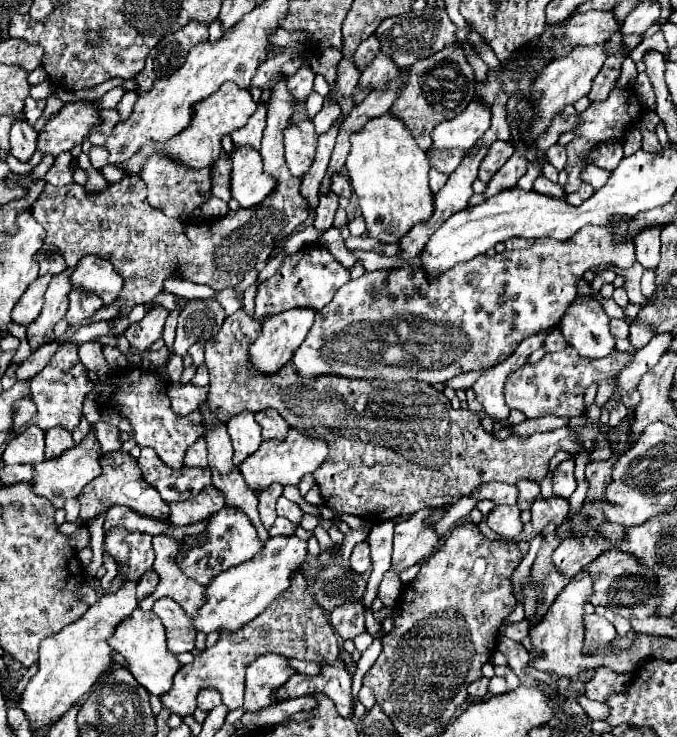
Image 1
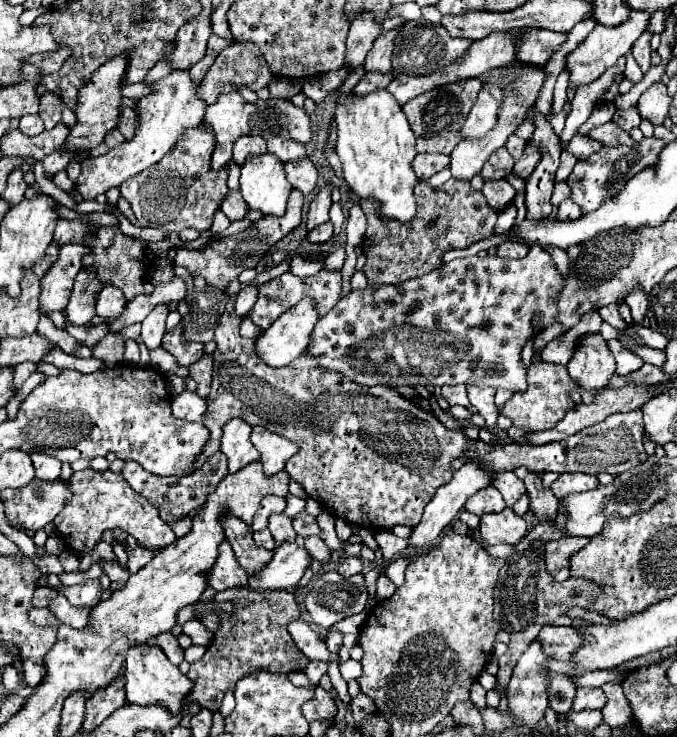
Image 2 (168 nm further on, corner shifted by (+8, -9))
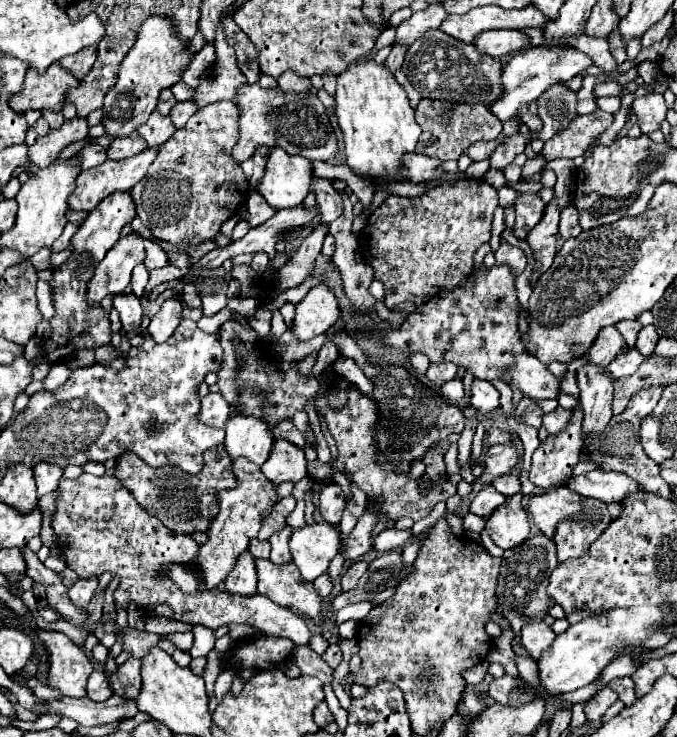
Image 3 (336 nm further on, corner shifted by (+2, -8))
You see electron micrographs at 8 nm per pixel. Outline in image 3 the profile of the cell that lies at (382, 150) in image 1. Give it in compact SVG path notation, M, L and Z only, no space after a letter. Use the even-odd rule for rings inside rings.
M357 60L337 76L335 100L337 100L335 112L337 112L339 126L343 132L343 142L345 142L347 166L351 170L367 176L369 180L373 180L375 176L381 176L381 174L391 174L391 176L399 178L401 172L405 172L403 154L415 152L421 130L419 130L419 124L415 122L415 110L411 108L409 98L407 98L405 90L397 84L395 76L389 70L385 70L383 64L375 64L373 60Z

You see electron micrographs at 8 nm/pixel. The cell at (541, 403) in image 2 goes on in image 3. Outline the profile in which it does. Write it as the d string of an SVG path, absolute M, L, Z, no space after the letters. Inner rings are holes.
M557 406L553 412L543 414L543 428L549 434L555 434L555 432L559 432L567 424L567 420L571 420L571 410Z

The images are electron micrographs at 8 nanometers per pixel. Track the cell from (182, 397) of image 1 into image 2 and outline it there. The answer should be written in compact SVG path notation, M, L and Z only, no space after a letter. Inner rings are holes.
M183 391L181 395L177 395L177 397L171 399L171 409L173 409L173 415L177 419L201 421L201 417L207 411L207 401L203 397L199 397L197 393Z

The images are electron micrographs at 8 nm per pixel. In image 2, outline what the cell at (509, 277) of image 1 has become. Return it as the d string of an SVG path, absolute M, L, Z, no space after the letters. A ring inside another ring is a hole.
M535 245L529 249L529 253L523 257L523 259L501 259L501 257L488 258L487 263L484 266L484 258L475 256L475 267L469 263L465 265L462 263L462 258L454 259L443 267L431 271L429 275L421 275L417 279L409 279L401 285L381 285L381 289L365 289L365 291L351 291L347 297L343 297L325 317L319 319L319 323L315 325L315 331L311 335L311 343L309 343L309 353L313 353L313 357L317 357L317 363L323 367L323 369L337 369L339 373L345 373L345 377L351 377L353 381L357 381L359 385L403 385L403 387L413 387L413 385L435 385L435 387L441 387L441 385L457 385L457 383L463 383L463 385L477 385L477 387L501 387L501 389L509 389L513 393L523 393L527 389L527 367L523 365L521 361L521 349L523 345L527 343L527 339L533 337L533 327L531 327L531 315L537 313L539 315L539 321L543 327L547 325L553 325L555 323L555 315L557 315L557 291L563 289L563 275L555 269L553 261L551 261L551 255ZM393 335L397 337L399 341L399 347L405 345L405 343L415 343L417 347L421 345L423 349L417 349L417 351L389 351L389 345L385 343L385 339Z

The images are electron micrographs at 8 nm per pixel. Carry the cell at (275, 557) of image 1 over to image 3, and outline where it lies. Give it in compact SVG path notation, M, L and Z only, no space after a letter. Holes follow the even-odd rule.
M313 524L295 530L291 540L291 562L301 572L301 580L313 582L323 574L331 558L339 552L339 530L333 524Z

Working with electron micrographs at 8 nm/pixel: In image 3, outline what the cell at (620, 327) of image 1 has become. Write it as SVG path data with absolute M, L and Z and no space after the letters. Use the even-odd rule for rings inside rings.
M627 348L627 352L619 352L619 358L615 358L607 368L615 378L623 378L631 376L631 372L635 372L635 368L643 364L643 360L647 358L637 348Z

